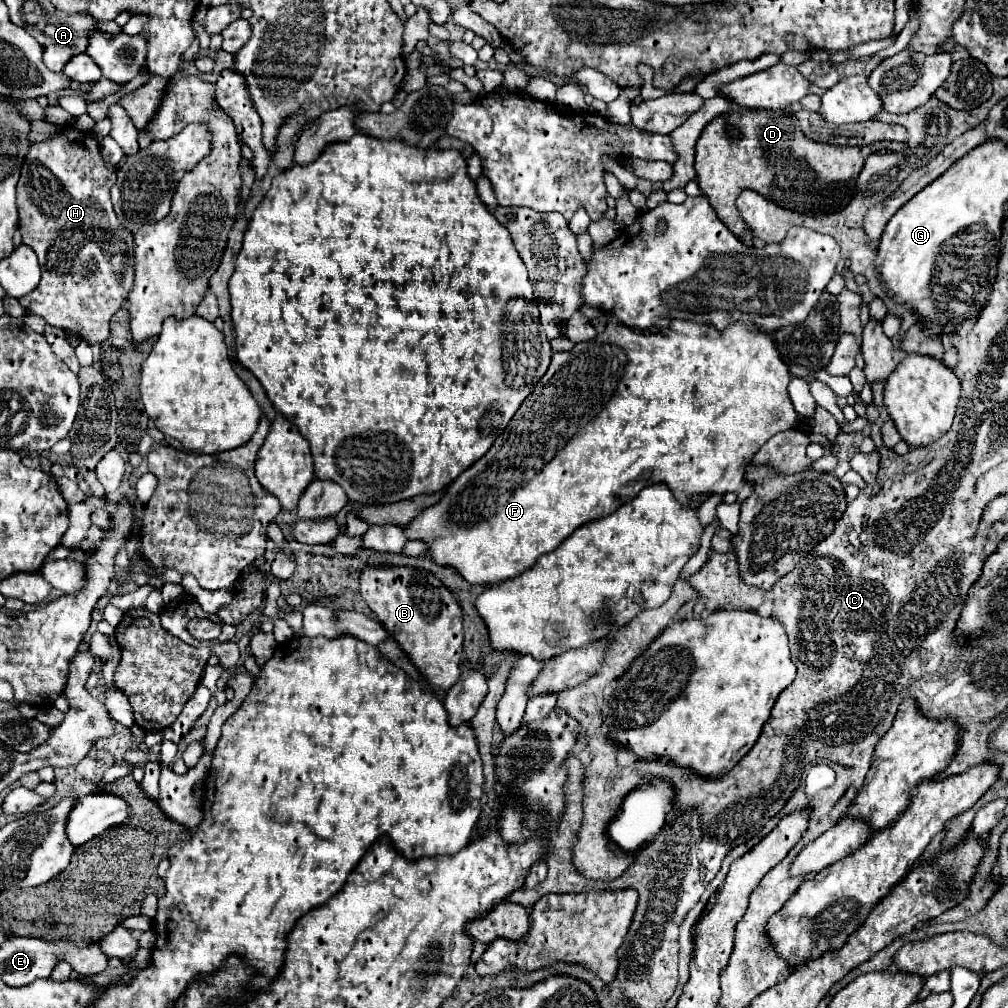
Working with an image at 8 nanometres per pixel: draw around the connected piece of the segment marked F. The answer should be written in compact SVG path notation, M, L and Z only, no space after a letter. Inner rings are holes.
M609 318L607 328L597 334L589 342L575 344L567 352L555 352L549 364L549 370L545 376L537 382L537 388L527 396L527 400L521 404L521 408L511 418L509 426L497 436L489 452L479 458L471 468L467 468L447 490L447 496L443 496L435 506L427 508L423 514L419 514L407 528L407 538L421 538L429 544L429 556L441 564L441 566L453 566L467 582L471 584L489 584L513 578L527 568L531 568L543 554L553 552L567 536L571 536L573 530L579 526L599 520L615 512L623 502L633 500L645 486L665 482L675 498L681 504L689 502L689 496L693 494L725 494L733 492L737 494L739 502L749 498L753 492L753 482L747 482L743 478L745 464L753 458L757 448L761 448L771 436L785 432L789 428L797 426L799 414L793 408L793 402L789 398L787 386L791 382L789 366L783 362L781 354L777 352L773 334L761 332L755 324L747 322L735 322L727 328L719 330L713 324L699 324L693 320L673 320L669 328L645 334L639 330L631 330L629 326L621 324L617 318Z

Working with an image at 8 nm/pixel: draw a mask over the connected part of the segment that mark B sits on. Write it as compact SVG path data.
M367 564L359 578L359 592L367 606L377 614L377 620L389 628L393 640L405 648L425 680L433 686L449 690L459 680L459 662L463 656L463 608L457 596L431 572L411 566L375 566Z

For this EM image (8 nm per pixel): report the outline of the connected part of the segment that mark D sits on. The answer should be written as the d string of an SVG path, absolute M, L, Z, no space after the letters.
M739 108L739 110L729 110L715 120L711 120L695 146L695 170L697 170L697 184L701 192L709 198L711 206L715 208L719 220L737 236L741 238L747 230L746 223L737 212L735 200L737 194L743 188L757 190L763 194L767 200L777 202L783 208L801 212L801 214L821 214L821 212L837 212L849 204L853 198L853 188L855 188L855 178L859 176L865 158L869 156L871 146L857 148L857 146L833 146L833 144L823 144L807 138L801 128L797 126L799 120L795 114L785 112L785 110L749 110L749 108Z

